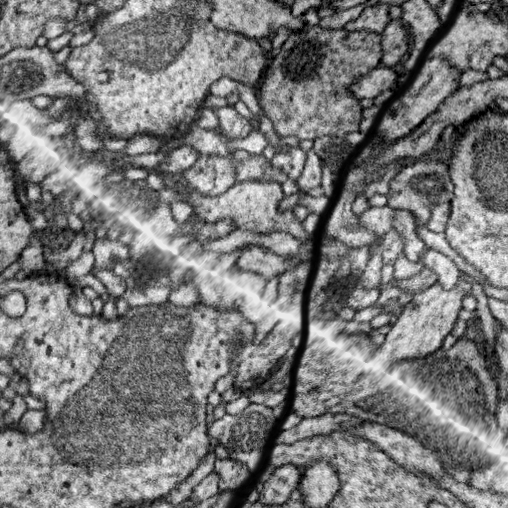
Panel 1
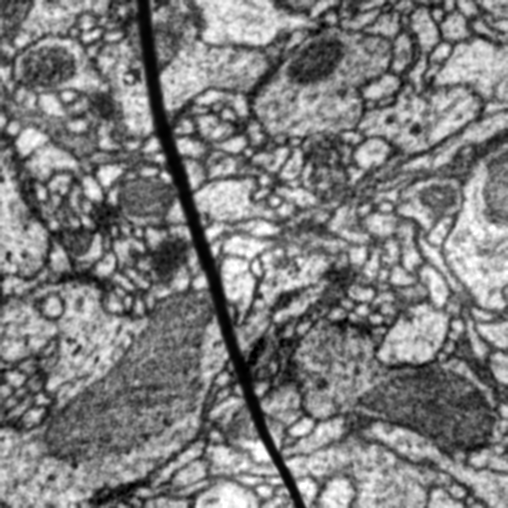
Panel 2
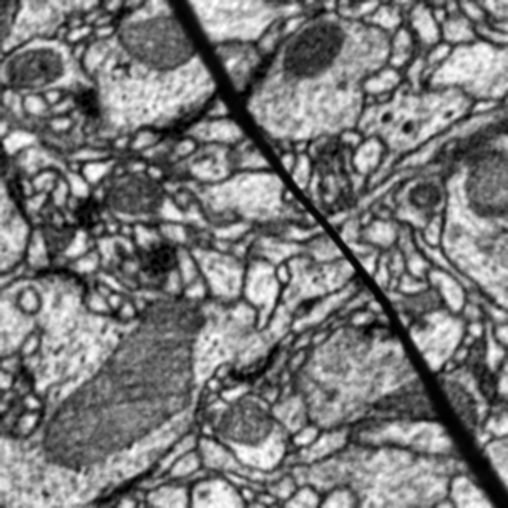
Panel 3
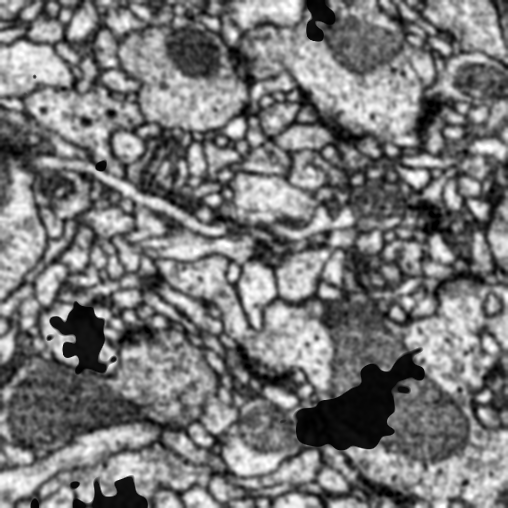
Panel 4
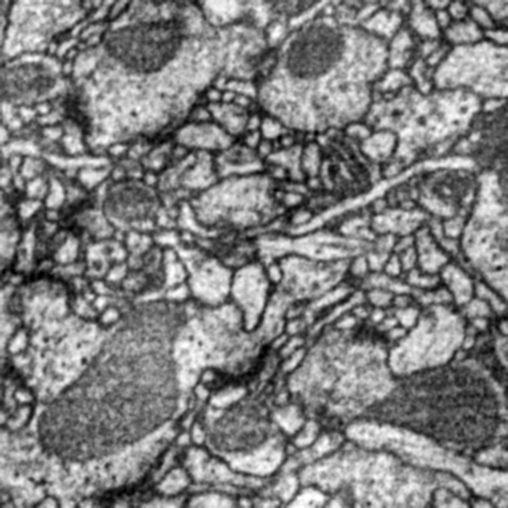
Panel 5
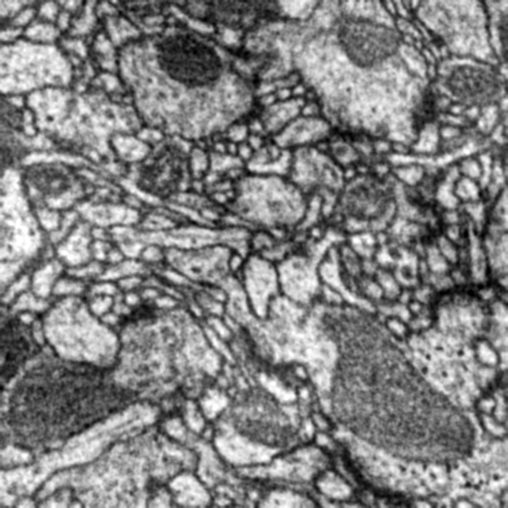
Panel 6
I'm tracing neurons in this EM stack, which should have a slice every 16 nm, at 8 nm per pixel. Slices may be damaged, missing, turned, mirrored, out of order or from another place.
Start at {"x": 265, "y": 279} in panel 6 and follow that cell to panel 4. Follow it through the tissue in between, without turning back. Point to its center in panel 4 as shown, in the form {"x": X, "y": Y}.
{"x": 256, "y": 289}

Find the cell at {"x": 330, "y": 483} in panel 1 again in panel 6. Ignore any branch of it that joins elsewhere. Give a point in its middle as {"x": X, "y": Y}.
{"x": 160, "y": 506}

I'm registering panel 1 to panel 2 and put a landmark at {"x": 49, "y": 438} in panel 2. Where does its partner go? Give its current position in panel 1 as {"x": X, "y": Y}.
{"x": 56, "y": 444}

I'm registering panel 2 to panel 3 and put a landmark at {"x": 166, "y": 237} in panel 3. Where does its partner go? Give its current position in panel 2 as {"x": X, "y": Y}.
{"x": 176, "y": 237}

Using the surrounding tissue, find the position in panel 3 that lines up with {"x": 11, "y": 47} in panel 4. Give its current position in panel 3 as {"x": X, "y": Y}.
{"x": 493, "y": 49}

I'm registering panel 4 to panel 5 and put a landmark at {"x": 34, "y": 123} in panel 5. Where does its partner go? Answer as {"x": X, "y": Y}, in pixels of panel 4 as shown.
{"x": 473, "y": 123}

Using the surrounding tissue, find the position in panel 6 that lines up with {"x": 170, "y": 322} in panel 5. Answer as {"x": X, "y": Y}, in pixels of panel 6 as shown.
{"x": 338, "y": 325}

